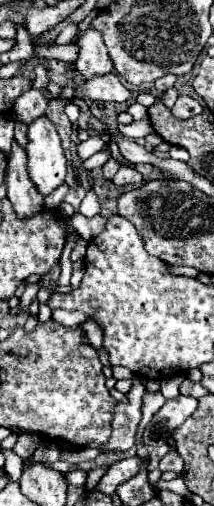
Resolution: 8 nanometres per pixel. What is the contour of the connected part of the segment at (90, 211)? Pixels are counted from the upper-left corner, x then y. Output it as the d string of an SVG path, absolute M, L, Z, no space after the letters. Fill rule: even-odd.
M88 190L88 194L86 194L86 198L82 200L82 204L80 204L80 210L78 210L80 214L84 214L84 216L88 216L88 218L92 218L92 216L96 216L98 212L100 212L100 202L98 202L98 196L92 192L92 190Z

